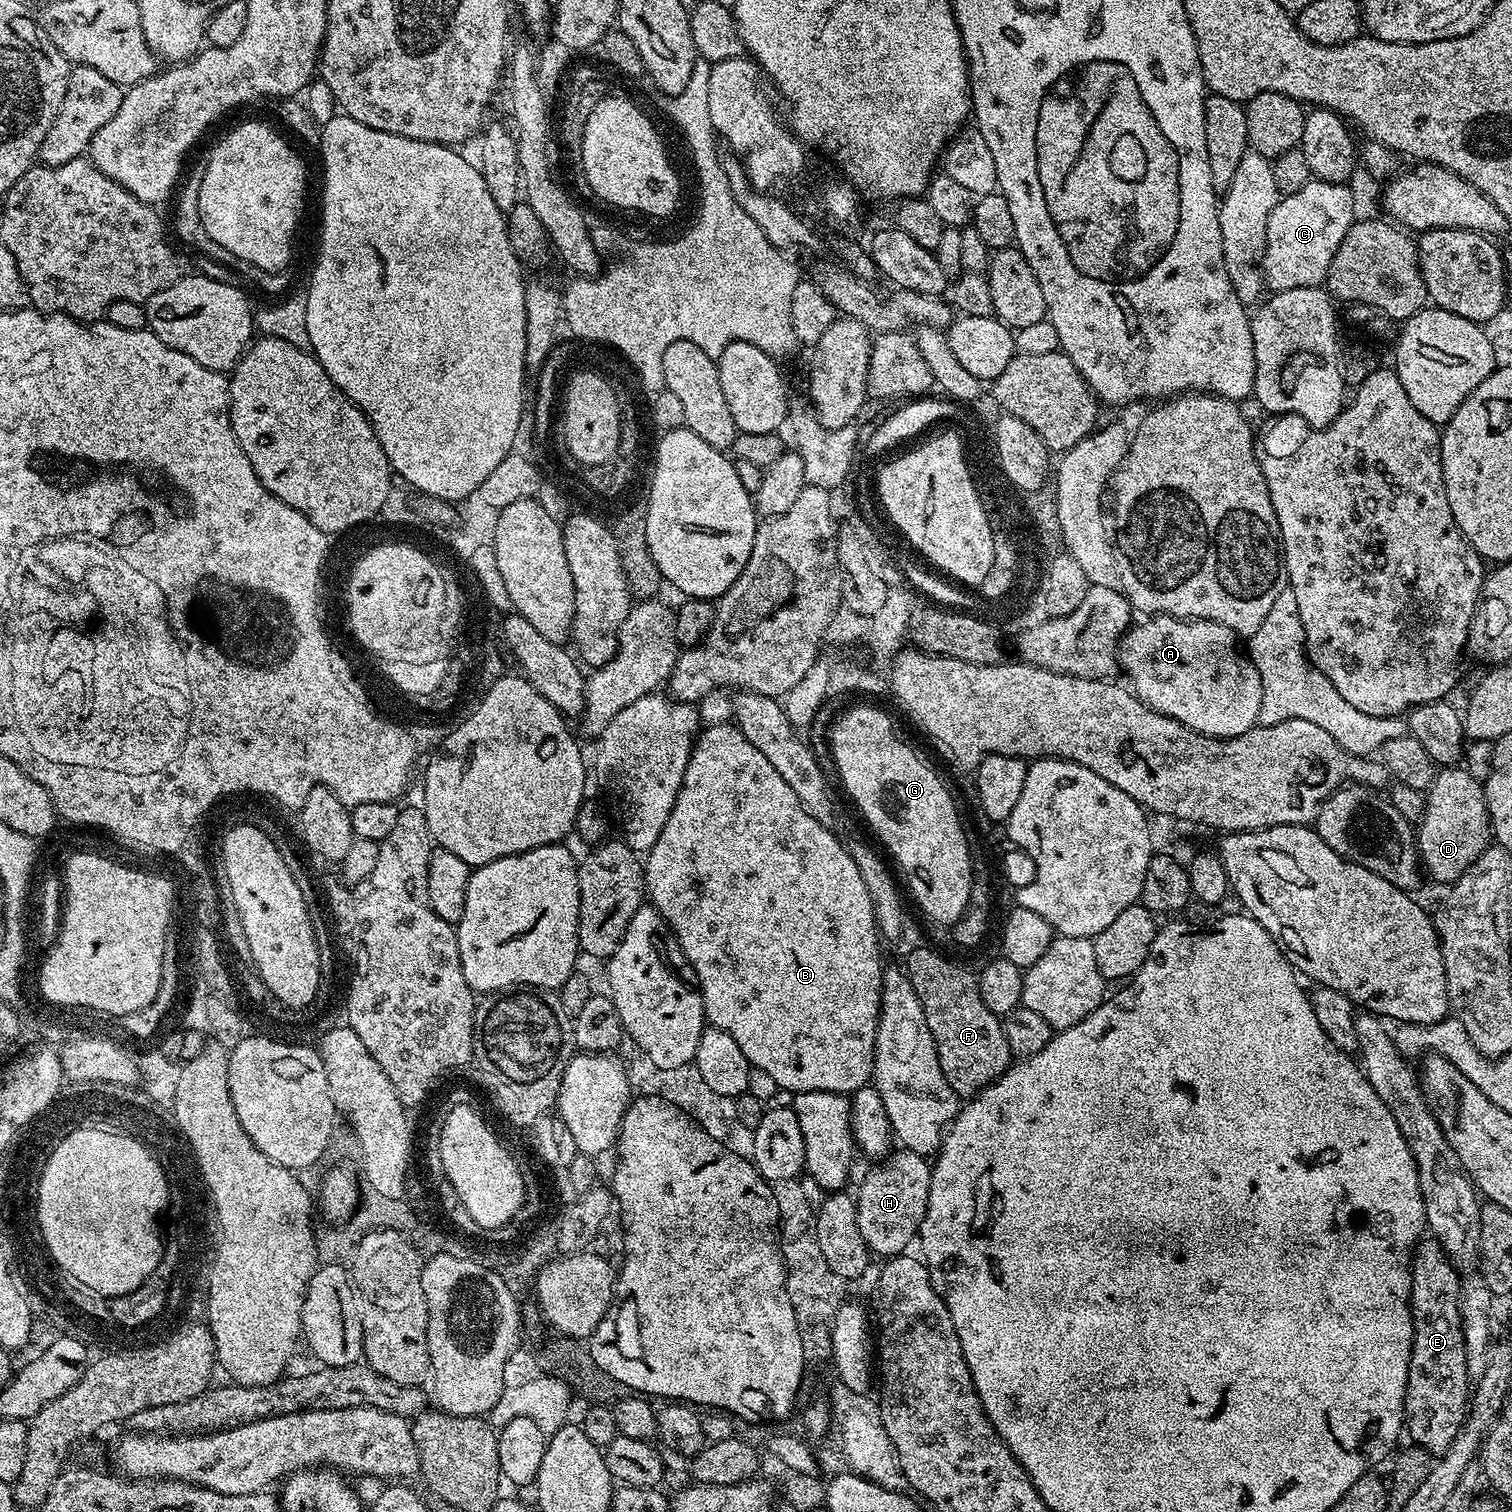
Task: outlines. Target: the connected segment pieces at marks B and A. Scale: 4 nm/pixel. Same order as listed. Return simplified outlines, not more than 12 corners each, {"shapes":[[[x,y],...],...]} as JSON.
{"shapes":[[[735,723],[644,891],[707,1023],[788,1094],[872,1078],[845,841]],[[1213,620],[1133,623],[1142,703],[1204,736],[1257,727],[1262,678]]]}

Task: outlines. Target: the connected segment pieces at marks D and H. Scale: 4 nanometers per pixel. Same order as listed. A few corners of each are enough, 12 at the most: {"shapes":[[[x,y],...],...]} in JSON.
{"shapes":[[[1441,767],[1415,833],[1423,871],[1455,884],[1492,840],[1483,783]],[[907,1150],[854,1192],[858,1234],[891,1258],[917,1239],[932,1164]]]}

